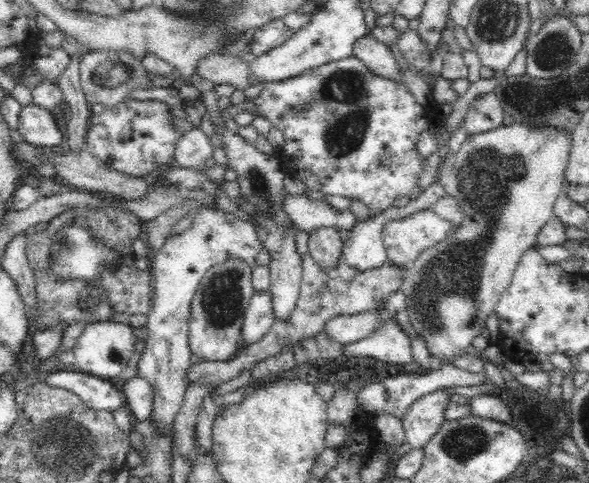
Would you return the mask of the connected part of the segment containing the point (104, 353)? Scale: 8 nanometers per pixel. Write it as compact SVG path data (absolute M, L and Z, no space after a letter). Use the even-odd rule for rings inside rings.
M113 321L90 323L83 329L73 348L76 365L82 373L100 378L112 379L118 377L126 368L132 354L135 352L136 339L132 333L132 326Z

